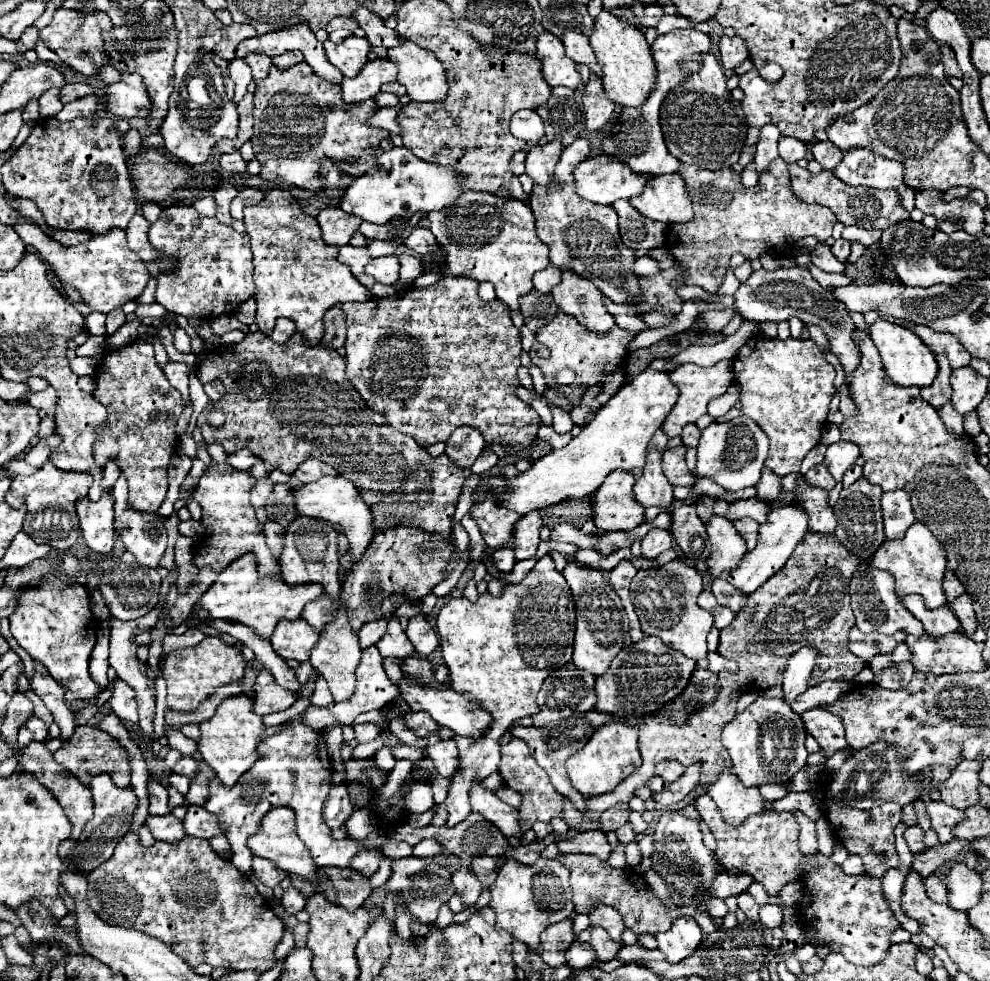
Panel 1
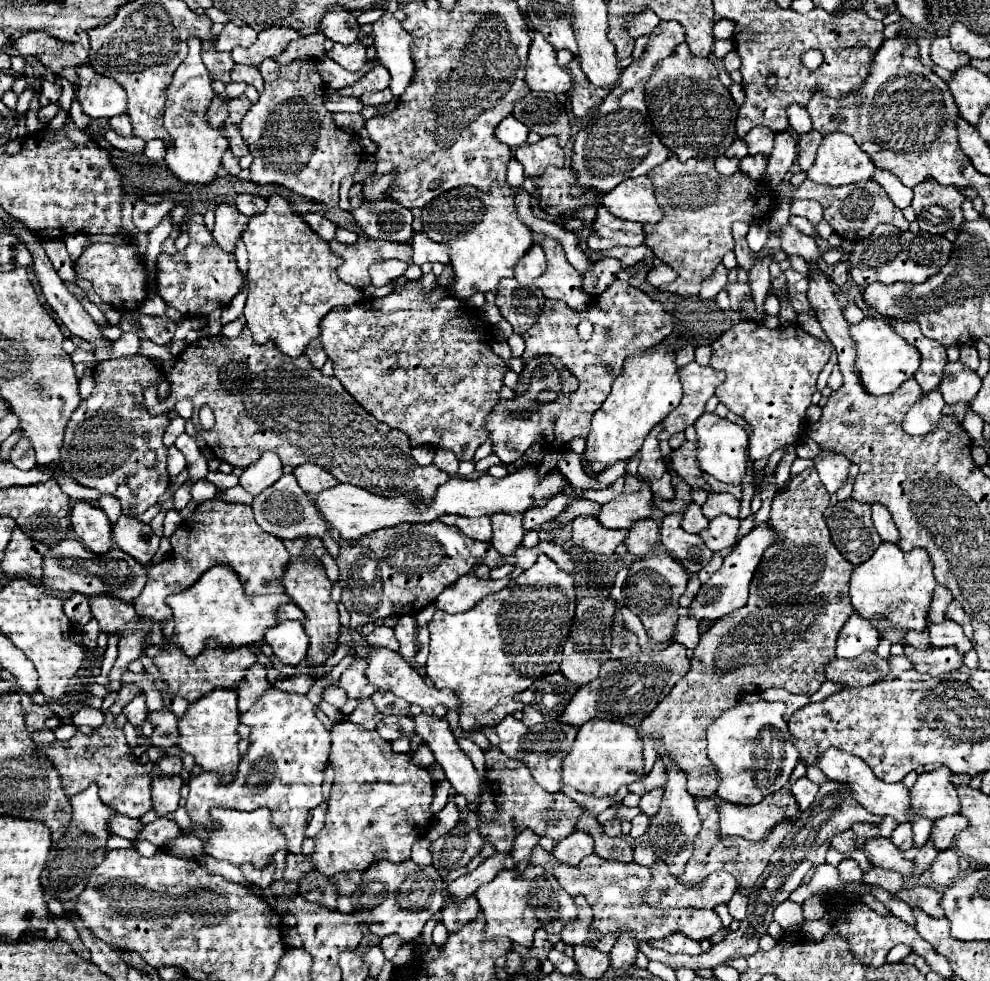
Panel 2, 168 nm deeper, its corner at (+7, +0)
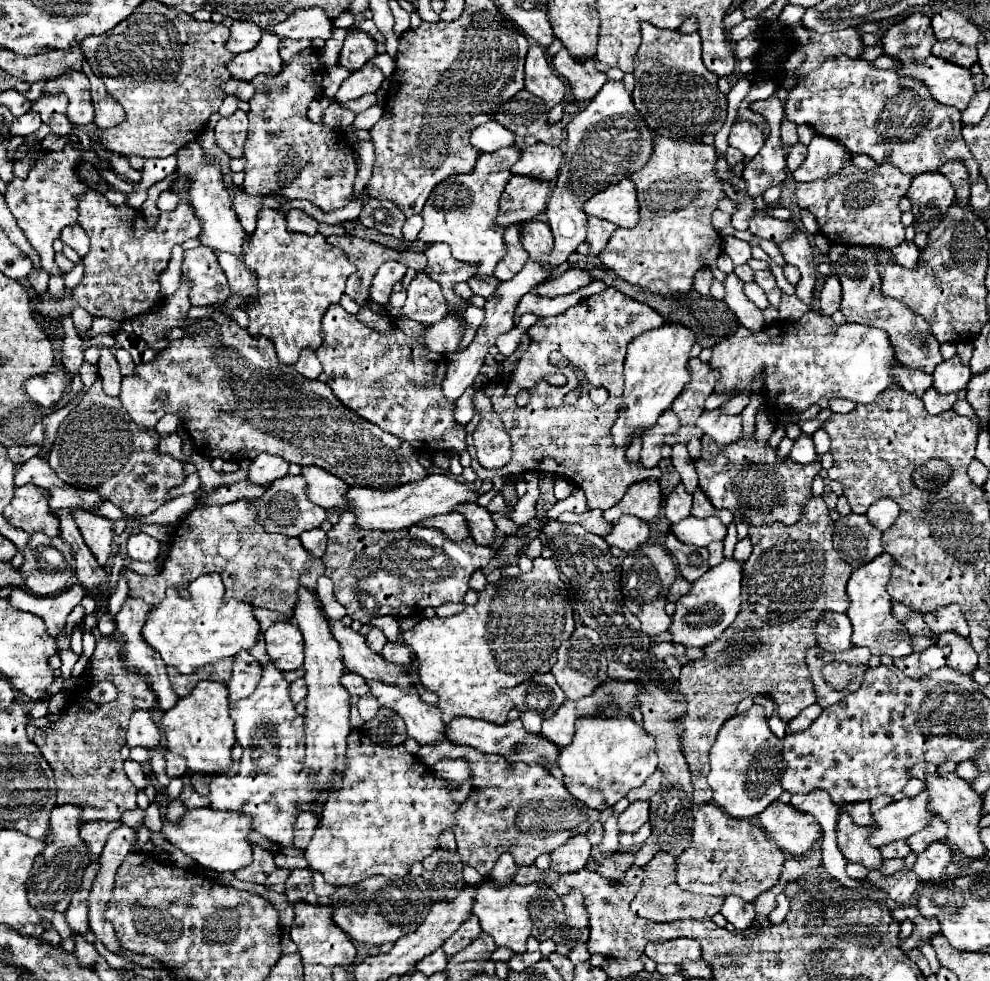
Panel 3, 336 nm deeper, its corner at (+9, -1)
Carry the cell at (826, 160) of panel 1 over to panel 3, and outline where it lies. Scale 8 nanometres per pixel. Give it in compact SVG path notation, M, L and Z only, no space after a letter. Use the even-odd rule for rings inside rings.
M794 144L790 150L788 150L788 158L786 158L786 166L788 166L788 170L790 172L794 172L800 164L802 164L802 160L806 158L806 146L804 144Z

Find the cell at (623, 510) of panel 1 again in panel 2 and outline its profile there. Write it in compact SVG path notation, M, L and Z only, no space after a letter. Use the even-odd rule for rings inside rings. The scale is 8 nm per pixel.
M626 473L624 491L616 499L602 505L598 521L608 529L630 529L632 523L650 517L650 501L650 483Z

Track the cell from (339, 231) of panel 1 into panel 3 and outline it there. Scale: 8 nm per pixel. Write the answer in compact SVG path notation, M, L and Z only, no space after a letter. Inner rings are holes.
M290 210L290 212L286 214L286 228L288 228L290 232L316 234L316 232L318 232L316 226L318 226L318 222L316 222L312 216L304 214L302 210Z

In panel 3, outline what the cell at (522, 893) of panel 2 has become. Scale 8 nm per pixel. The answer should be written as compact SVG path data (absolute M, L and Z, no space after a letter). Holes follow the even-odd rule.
M486 880L486 884L482 884L482 888L478 888L474 896L472 914L478 918L482 930L494 938L496 946L506 946L514 954L522 954L526 952L526 940L530 936L534 936L538 942L552 938L552 934L564 920L564 906L554 888L546 884L506 884L498 888L490 880Z

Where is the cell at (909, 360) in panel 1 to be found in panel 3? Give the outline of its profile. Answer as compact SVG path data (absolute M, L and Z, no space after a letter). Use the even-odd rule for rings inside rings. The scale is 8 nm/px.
M810 310L798 322L790 322L790 324L778 322L760 332L750 332L744 326L740 326L734 336L724 338L712 348L710 366L720 370L720 380L716 382L716 394L726 392L728 388L734 388L734 386L738 386L740 388L738 394L742 394L748 384L752 386L752 394L758 394L762 392L762 386L764 386L768 402L774 404L776 410L784 416L786 412L790 412L790 408L796 414L800 414L808 410L812 404L818 404L822 398L824 400L846 398L858 404L874 402L880 392L892 386L892 378L888 376L888 368L892 360L894 360L894 348L884 330L858 323L845 323L838 326L834 324L832 318Z

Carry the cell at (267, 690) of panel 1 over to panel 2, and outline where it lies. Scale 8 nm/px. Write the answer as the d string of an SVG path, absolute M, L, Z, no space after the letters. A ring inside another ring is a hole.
M254 663L252 667L246 669L244 679L238 685L238 709L240 713L248 711L264 691L268 691L268 679L266 679L266 669L260 663Z

